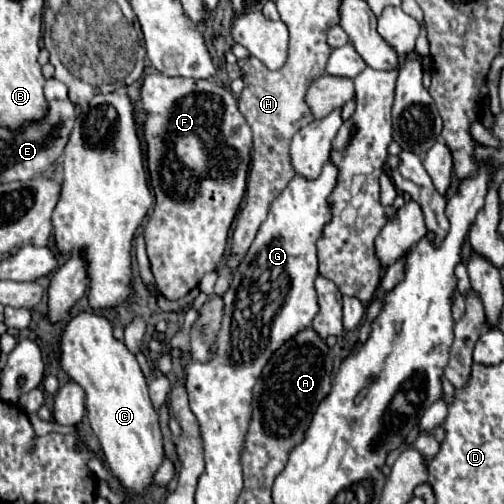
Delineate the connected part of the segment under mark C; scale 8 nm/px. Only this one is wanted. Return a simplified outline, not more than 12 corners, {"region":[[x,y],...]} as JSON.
{"region":[[96,311],[62,329],[104,459],[128,493],[164,461],[136,355]]}

